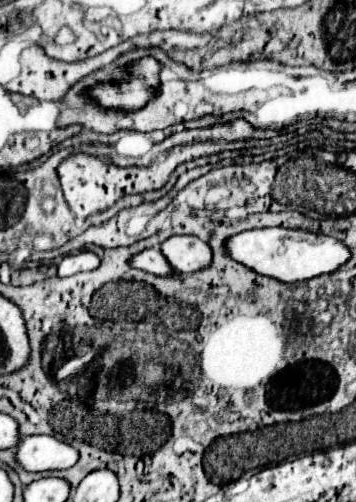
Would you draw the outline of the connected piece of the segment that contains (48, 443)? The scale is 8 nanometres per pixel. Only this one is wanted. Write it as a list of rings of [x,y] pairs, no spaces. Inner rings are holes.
[[[24,436],[16,446],[16,460],[28,472],[66,470],[80,458],[80,452],[54,436]]]

